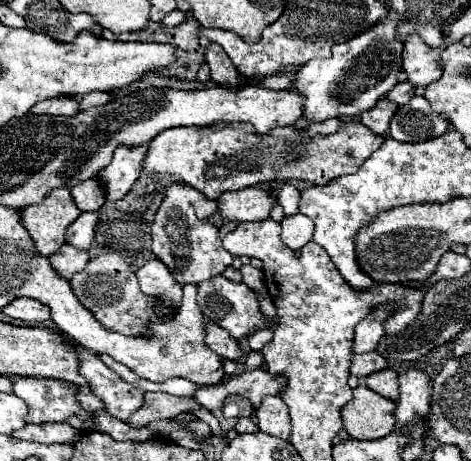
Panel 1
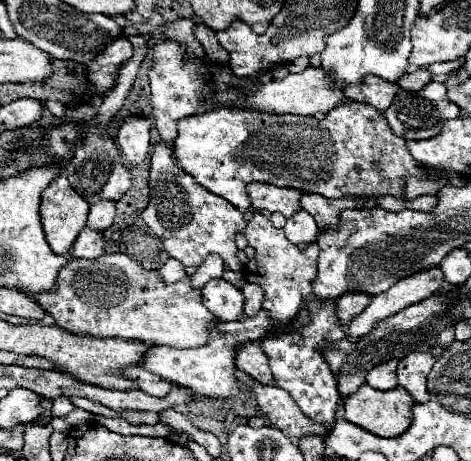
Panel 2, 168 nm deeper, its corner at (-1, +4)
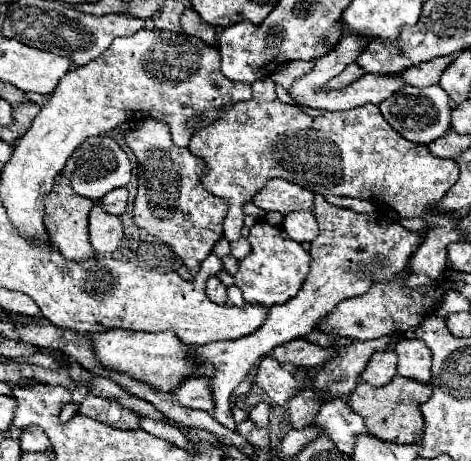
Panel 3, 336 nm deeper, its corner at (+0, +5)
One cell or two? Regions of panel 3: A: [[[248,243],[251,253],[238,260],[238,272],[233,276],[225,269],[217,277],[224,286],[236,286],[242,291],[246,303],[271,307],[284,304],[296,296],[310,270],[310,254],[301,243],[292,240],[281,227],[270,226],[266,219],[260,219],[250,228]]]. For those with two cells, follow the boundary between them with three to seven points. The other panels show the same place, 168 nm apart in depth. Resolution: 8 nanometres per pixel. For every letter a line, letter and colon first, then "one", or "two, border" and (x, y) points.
A: one

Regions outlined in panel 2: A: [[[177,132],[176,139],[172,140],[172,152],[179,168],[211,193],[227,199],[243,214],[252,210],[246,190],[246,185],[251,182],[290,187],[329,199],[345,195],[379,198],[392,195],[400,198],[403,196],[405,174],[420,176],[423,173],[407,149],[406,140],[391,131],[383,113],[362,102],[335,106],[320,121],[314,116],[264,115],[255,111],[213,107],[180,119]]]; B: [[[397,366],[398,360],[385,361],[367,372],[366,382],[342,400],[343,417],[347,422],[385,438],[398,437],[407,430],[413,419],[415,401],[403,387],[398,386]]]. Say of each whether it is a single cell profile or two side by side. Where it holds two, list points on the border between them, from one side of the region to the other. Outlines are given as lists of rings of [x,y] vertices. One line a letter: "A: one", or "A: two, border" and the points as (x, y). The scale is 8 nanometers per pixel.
A: one
B: two, border (366, 381), (369, 385), (380, 389), (398, 386)

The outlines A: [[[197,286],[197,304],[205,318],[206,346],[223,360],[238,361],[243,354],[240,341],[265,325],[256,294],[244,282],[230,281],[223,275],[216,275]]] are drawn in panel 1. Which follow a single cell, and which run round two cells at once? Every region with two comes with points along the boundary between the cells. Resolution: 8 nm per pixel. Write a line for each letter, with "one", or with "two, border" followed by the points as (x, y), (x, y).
A: two, border (205, 320), (209, 319), (212, 322), (216, 322), (239, 342)

